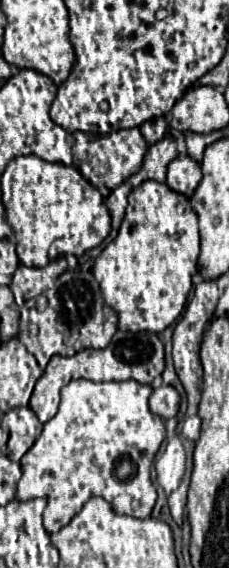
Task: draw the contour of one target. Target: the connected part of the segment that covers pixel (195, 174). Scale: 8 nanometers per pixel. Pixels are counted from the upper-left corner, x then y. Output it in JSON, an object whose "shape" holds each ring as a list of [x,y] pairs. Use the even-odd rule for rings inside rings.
{"shape":[[[182,155],[182,157],[176,157],[170,165],[168,165],[168,181],[166,185],[178,193],[184,193],[184,195],[192,195],[194,189],[198,187],[202,179],[202,169],[198,165],[198,161],[194,161],[192,157],[188,155]]]}

